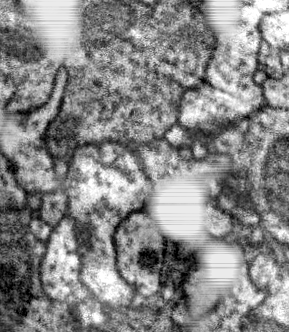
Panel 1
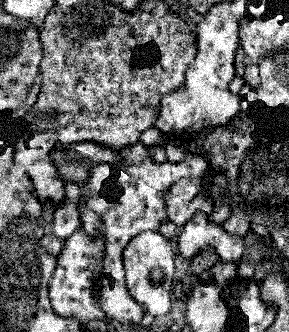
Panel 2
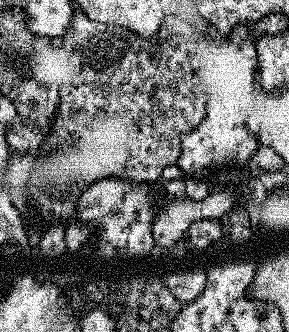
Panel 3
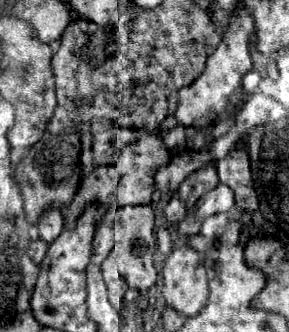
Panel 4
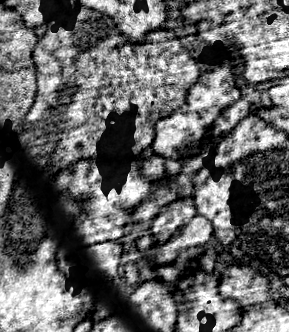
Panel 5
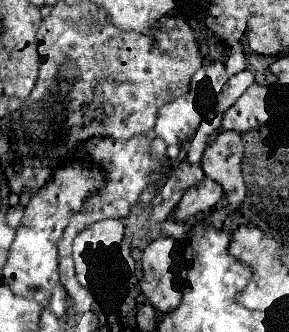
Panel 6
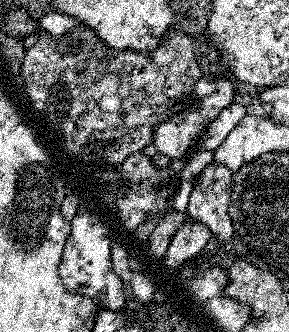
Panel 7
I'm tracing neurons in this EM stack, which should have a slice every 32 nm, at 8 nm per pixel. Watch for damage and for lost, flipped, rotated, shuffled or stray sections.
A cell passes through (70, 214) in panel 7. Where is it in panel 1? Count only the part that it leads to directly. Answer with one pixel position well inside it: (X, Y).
(40, 228)

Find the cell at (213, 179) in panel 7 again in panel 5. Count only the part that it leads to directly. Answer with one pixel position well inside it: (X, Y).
(213, 198)

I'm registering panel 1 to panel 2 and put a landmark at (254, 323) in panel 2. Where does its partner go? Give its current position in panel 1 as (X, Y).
(246, 300)

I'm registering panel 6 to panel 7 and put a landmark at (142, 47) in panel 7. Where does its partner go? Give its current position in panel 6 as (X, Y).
(146, 31)

